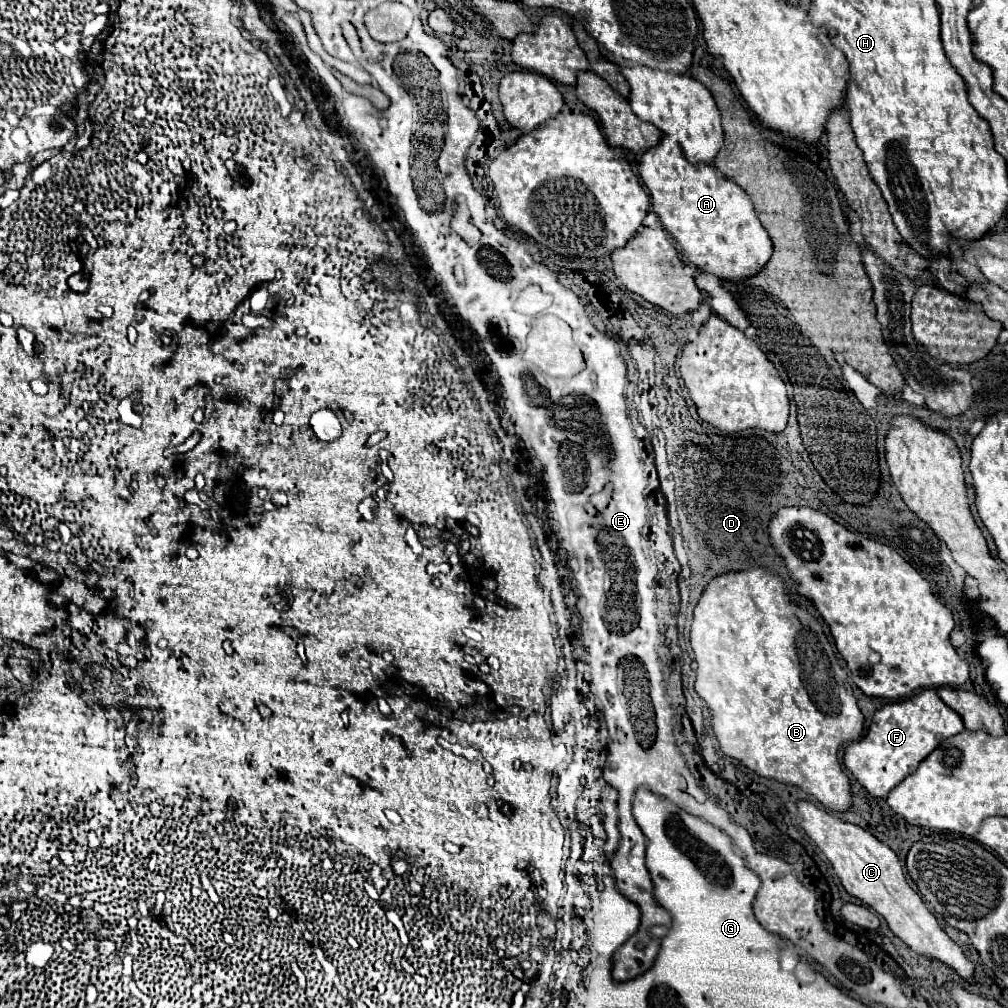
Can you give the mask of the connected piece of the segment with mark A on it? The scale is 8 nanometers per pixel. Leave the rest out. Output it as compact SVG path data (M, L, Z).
M665 135L657 147L645 151L639 159L639 175L649 191L653 211L659 215L663 227L673 235L677 251L699 271L717 275L723 281L739 281L745 277L757 275L773 253L771 239L757 219L751 197L733 181L717 179L713 165L691 165L679 147L669 135Z

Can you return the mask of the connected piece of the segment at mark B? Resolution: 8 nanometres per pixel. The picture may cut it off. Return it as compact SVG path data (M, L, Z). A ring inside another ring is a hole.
M753 567L753 569L743 571L743 573L725 573L725 575L713 579L709 583L709 587L705 589L705 593L699 599L699 605L695 607L689 643L691 643L691 649L695 653L695 663L697 663L695 691L707 703L707 707L711 711L711 729L713 729L713 735L717 737L717 741L719 741L719 747L721 747L723 755L741 761L747 769L751 769L753 773L757 773L761 777L799 787L801 791L813 795L823 807L827 807L831 811L841 811L841 813L849 811L851 809L851 781L849 781L847 775L843 775L843 767L839 763L839 753L847 743L861 737L861 733L863 733L863 713L857 707L857 701L853 697L853 689L845 687L847 685L847 673L845 673L845 669L841 665L841 659L837 655L837 647L833 643L833 637L829 635L829 627L821 619L821 615L813 607L803 605L793 595L787 595L783 591L783 581L777 575L771 575L763 567Z

